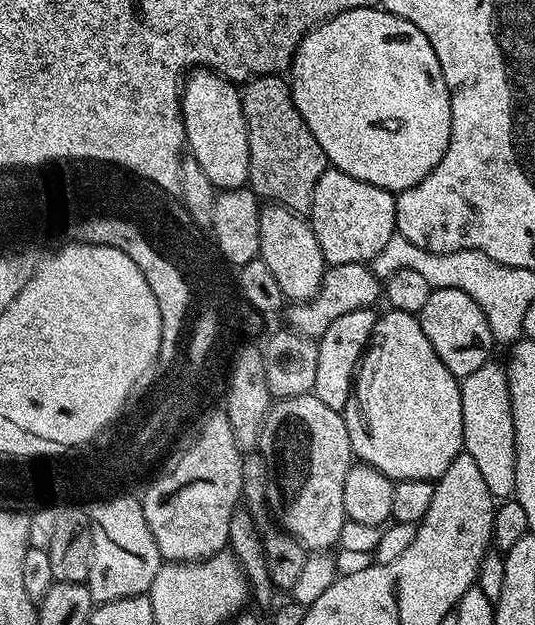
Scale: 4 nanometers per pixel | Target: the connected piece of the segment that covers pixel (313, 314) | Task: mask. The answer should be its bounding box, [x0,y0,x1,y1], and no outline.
[287,262,381,340]

